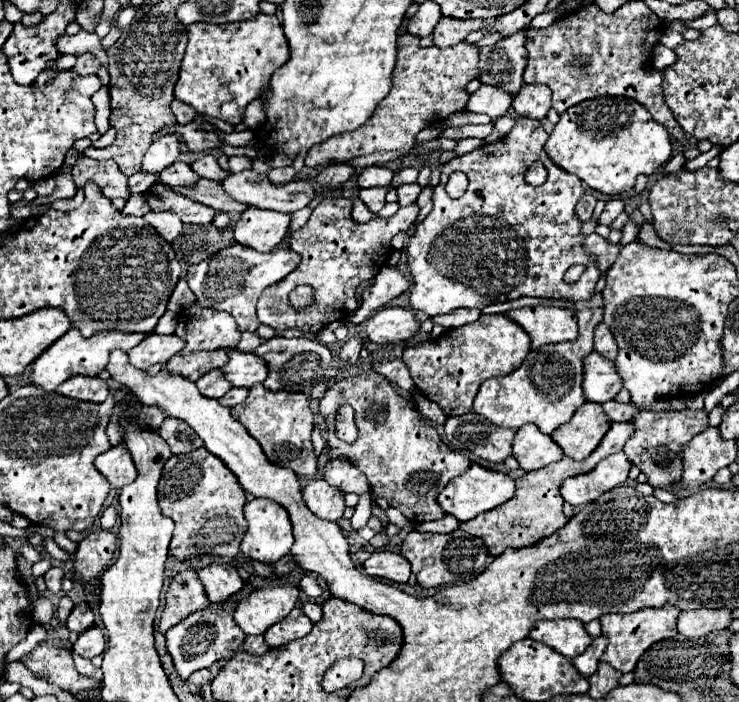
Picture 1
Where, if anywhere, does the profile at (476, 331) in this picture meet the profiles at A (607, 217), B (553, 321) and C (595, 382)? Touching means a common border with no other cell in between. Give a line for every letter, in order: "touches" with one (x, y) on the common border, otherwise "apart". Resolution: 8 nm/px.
A: apart
B: touches (520, 327)
C: apart

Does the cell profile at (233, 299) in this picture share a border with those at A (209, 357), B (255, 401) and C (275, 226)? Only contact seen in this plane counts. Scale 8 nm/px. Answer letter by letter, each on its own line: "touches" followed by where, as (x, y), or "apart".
A: apart
B: apart
C: touches (255, 249)

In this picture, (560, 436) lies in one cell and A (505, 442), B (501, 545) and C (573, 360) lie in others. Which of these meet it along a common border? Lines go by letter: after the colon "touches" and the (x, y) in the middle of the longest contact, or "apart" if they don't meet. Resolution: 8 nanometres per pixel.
A: apart
B: touches (591, 451)
C: touches (570, 418)

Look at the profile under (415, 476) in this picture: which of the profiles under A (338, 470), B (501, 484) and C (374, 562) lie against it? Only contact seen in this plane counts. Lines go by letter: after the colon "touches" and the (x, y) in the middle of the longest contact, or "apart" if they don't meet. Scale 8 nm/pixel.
A: touches (362, 473)
B: touches (446, 485)
C: apart

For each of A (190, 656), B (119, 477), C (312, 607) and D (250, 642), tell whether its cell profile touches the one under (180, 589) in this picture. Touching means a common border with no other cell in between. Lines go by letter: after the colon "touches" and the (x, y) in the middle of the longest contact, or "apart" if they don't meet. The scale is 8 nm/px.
A: touches (186, 616)
B: apart
C: apart
D: apart

